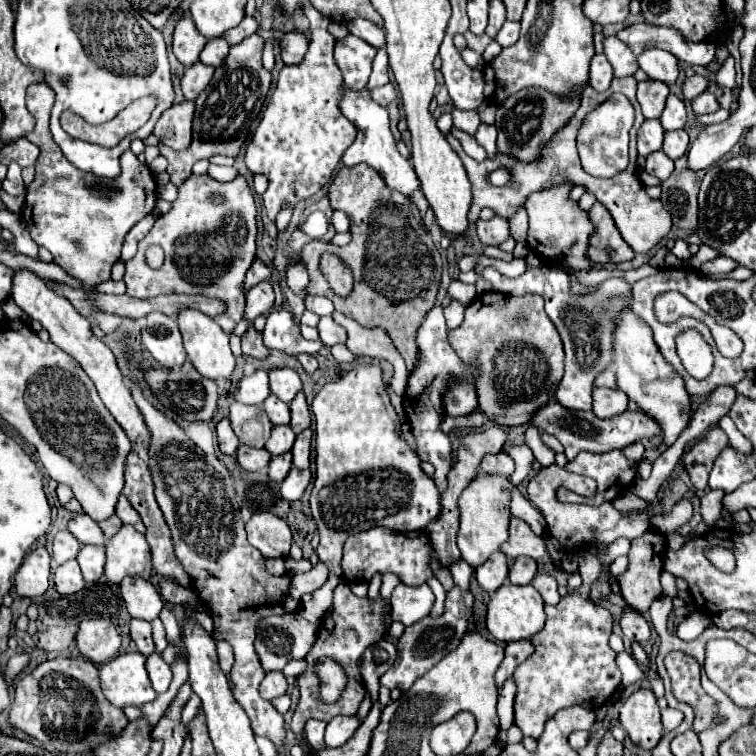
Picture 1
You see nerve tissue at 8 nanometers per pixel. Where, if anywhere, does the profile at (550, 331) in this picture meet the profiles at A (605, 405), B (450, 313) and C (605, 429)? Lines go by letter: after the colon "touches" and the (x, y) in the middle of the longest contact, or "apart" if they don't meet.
A: apart
B: touches (461, 322)
C: touches (539, 409)

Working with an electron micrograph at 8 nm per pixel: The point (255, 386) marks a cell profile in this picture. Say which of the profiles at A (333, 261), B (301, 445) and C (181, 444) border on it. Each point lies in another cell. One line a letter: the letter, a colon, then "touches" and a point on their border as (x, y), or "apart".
A: apart
B: apart
C: apart

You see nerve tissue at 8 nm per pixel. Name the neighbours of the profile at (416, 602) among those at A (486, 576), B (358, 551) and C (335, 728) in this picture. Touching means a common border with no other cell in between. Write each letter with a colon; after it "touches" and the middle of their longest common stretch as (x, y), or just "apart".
A: apart
B: touches (413, 585)
C: apart

